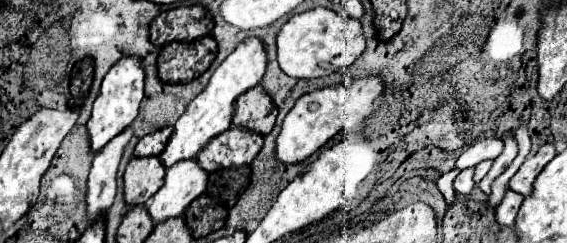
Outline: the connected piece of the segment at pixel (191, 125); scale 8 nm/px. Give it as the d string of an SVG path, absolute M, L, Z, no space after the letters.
M247 38L243 40L233 54L229 54L225 58L225 62L221 62L221 66L213 72L207 88L193 98L193 102L185 108L185 112L181 114L181 118L173 124L173 134L163 150L163 154L159 156L165 168L171 168L173 164L177 164L179 160L189 160L195 158L199 154L199 150L217 134L225 132L231 128L231 118L233 118L233 106L235 100L247 92L249 88L257 86L259 80L263 78L263 70L267 66L267 56L263 50L261 40L257 38Z

